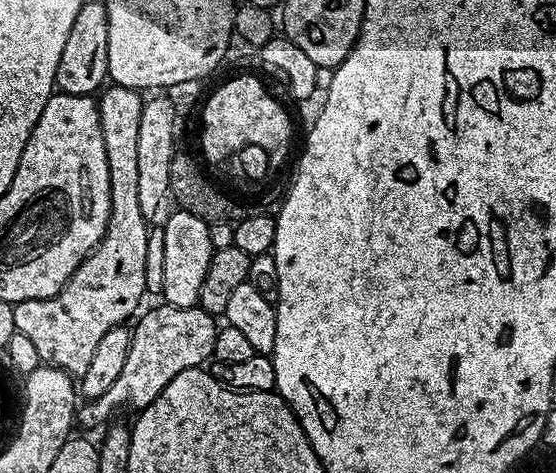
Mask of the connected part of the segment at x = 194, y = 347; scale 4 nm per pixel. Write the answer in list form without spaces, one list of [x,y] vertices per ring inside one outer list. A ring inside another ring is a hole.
[[[159,303],[155,309],[144,313],[133,322],[128,360],[124,362],[124,371],[120,371],[120,379],[116,379],[116,383],[112,383],[112,387],[108,387],[100,399],[86,401],[77,410],[76,421],[79,426],[105,426],[121,405],[127,405],[133,411],[148,408],[156,395],[160,395],[160,391],[164,391],[164,387],[168,387],[168,383],[180,375],[180,371],[205,366],[205,361],[209,362],[213,358],[216,335],[220,328],[219,322],[214,322],[217,321],[215,314],[199,309],[197,305],[172,307],[165,303]]]

